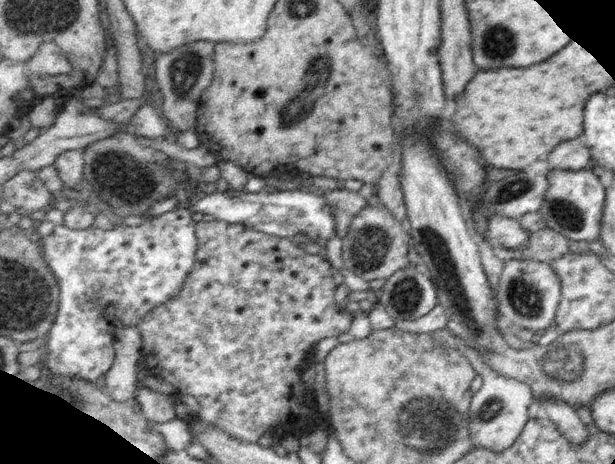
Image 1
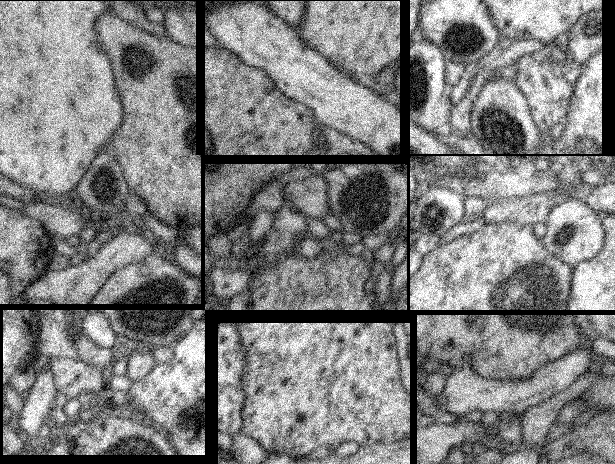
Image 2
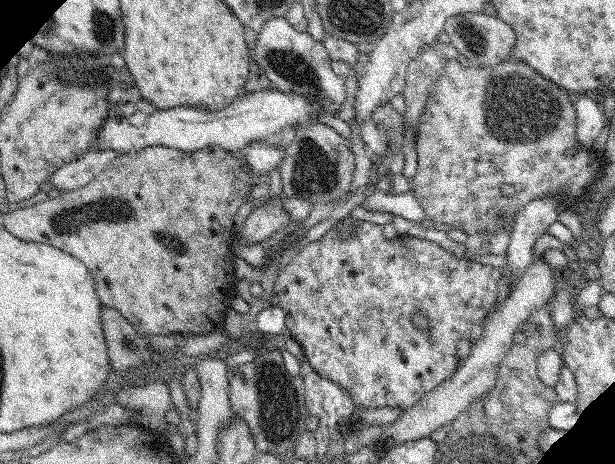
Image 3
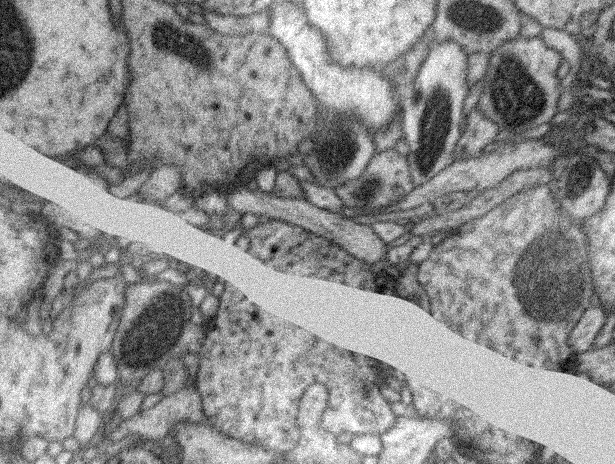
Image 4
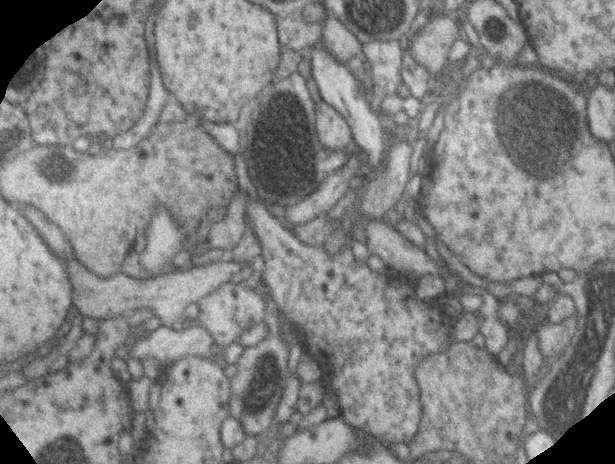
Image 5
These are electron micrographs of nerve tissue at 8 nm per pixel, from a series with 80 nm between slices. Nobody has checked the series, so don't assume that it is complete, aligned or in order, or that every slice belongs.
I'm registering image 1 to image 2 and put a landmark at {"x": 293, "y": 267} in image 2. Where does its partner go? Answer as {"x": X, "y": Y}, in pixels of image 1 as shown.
{"x": 280, "y": 239}

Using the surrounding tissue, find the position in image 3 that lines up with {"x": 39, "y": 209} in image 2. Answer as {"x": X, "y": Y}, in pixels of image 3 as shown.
{"x": 111, "y": 423}

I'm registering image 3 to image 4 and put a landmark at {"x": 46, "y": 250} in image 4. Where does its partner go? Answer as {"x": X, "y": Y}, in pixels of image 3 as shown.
{"x": 147, "y": 434}

